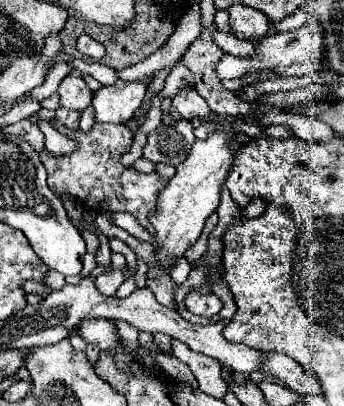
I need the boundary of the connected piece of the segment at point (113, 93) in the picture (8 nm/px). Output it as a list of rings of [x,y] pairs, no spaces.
[[[118,79],[112,87],[102,87],[94,93],[94,121],[96,123],[128,123],[134,111],[142,105],[146,95],[144,83],[126,83]]]

